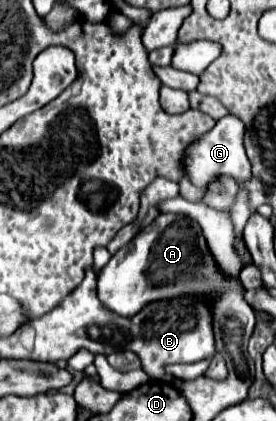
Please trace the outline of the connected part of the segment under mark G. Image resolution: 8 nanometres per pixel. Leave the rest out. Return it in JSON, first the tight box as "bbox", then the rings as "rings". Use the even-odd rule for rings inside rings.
{"bbox":[182,114,252,190],"rings":[[[226,114],[220,120],[216,120],[212,130],[208,130],[206,134],[202,134],[194,142],[190,142],[188,148],[184,150],[184,158],[182,158],[184,176],[202,190],[206,190],[216,178],[222,178],[222,176],[236,178],[238,184],[248,182],[252,178],[252,174],[250,174],[250,162],[244,152],[242,136],[244,136],[244,124],[236,116]]]}

